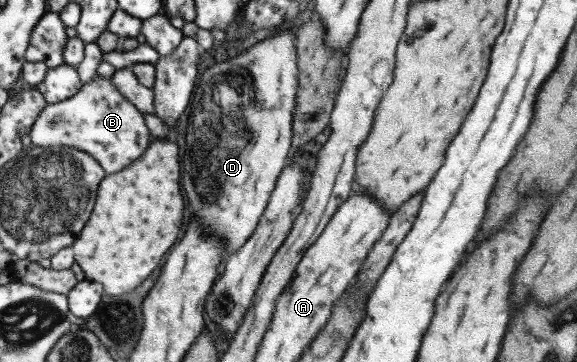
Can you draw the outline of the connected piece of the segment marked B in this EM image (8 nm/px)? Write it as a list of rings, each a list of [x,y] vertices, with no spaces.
[[[95,78],[83,85],[83,89],[74,97],[60,103],[46,106],[32,125],[28,136],[35,147],[76,148],[96,158],[106,173],[118,173],[128,163],[132,163],[150,143],[142,114],[128,101],[128,98],[109,78]]]

